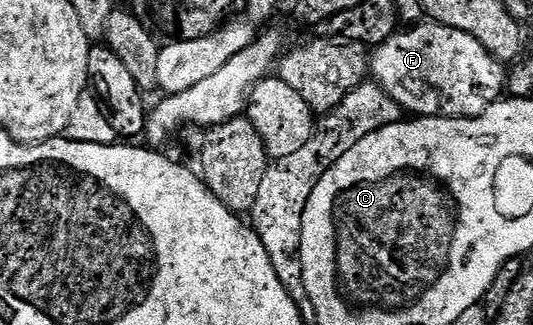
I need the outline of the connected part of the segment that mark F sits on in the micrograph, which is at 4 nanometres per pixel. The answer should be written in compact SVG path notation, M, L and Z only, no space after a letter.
M423 21L409 29L399 30L388 41L372 51L372 79L414 117L436 119L471 119L483 115L491 105L503 98L508 87L507 68L468 33L445 27L442 23Z

